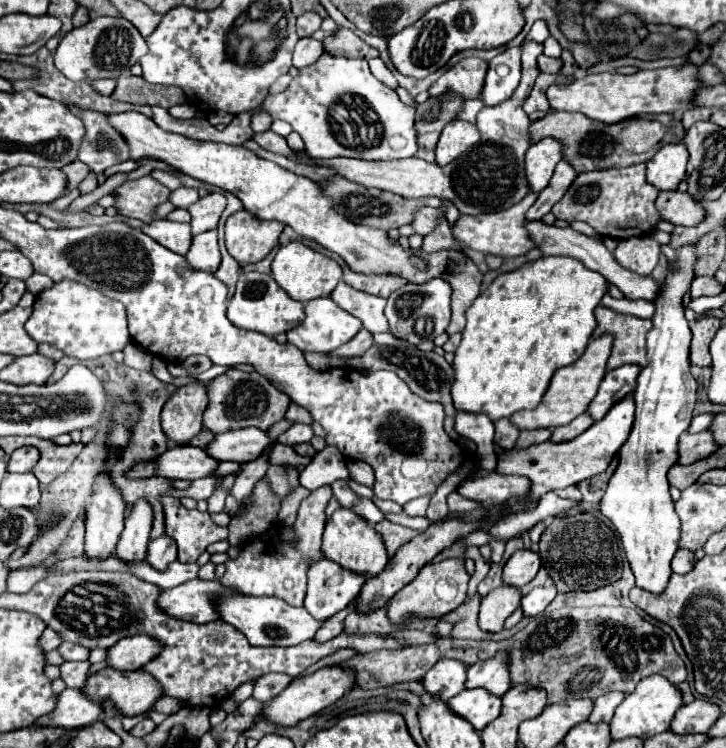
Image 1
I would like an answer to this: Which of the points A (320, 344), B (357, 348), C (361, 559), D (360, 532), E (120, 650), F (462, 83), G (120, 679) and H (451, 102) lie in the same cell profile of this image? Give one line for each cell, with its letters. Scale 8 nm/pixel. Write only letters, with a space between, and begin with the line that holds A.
A
B
C D
E
F
G
H

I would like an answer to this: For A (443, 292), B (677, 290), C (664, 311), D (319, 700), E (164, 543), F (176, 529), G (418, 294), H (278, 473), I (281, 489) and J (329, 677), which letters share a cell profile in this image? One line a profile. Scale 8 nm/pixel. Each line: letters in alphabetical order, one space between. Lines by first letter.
A G
B C
D J
E
F
H I

